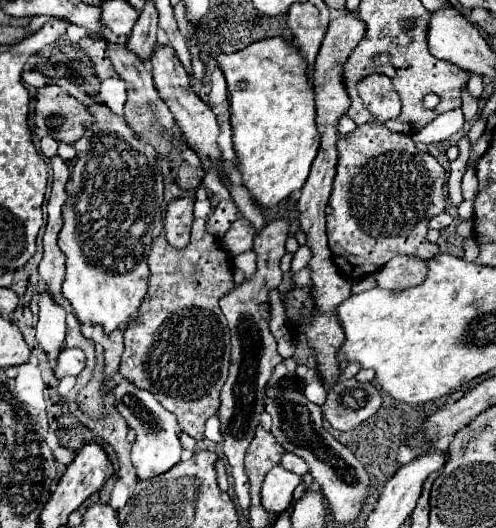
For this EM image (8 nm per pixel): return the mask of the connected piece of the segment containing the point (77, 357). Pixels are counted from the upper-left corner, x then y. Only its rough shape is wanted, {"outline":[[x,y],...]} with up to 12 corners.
{"outline":[[63,347],[55,377],[79,375],[85,367],[81,349]]}

